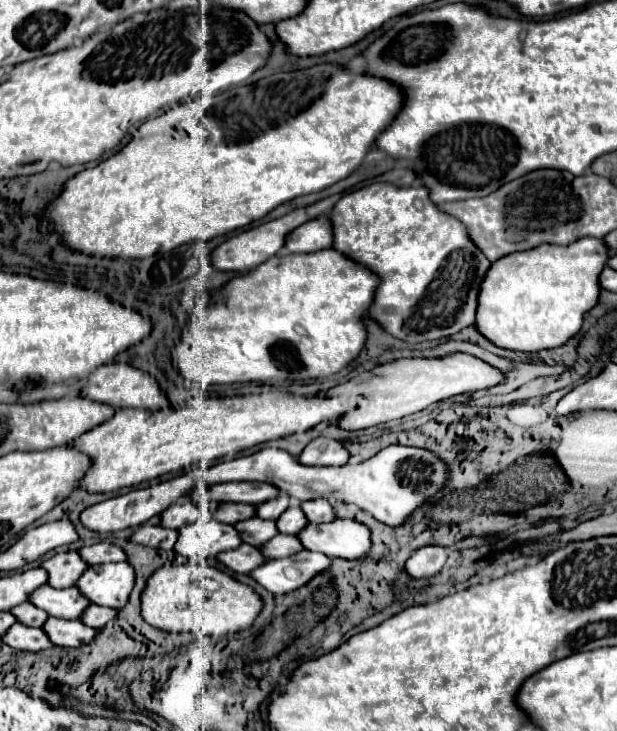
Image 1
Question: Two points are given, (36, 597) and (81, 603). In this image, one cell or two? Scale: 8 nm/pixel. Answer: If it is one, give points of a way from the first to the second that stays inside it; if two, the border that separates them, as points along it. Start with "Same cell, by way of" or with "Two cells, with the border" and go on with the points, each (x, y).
Same cell, by way of (62, 598), (74, 608)

